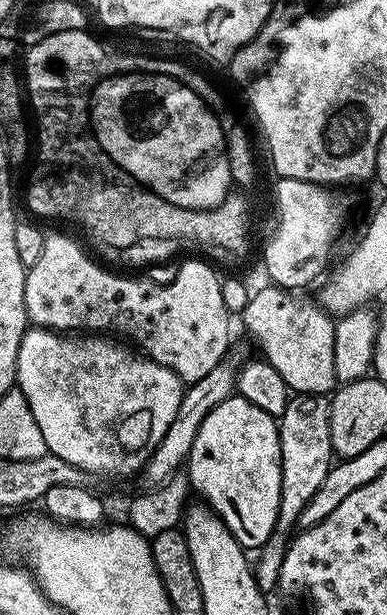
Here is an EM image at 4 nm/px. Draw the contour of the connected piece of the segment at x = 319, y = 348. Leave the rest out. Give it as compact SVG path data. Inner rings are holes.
M268 287L252 294L243 314L245 329L257 340L261 348L260 356L283 375L283 383L294 394L324 394L329 395L338 388L339 382L335 373L335 331L334 318L321 308L316 300L308 301L301 297L300 292L282 289L280 287Z

